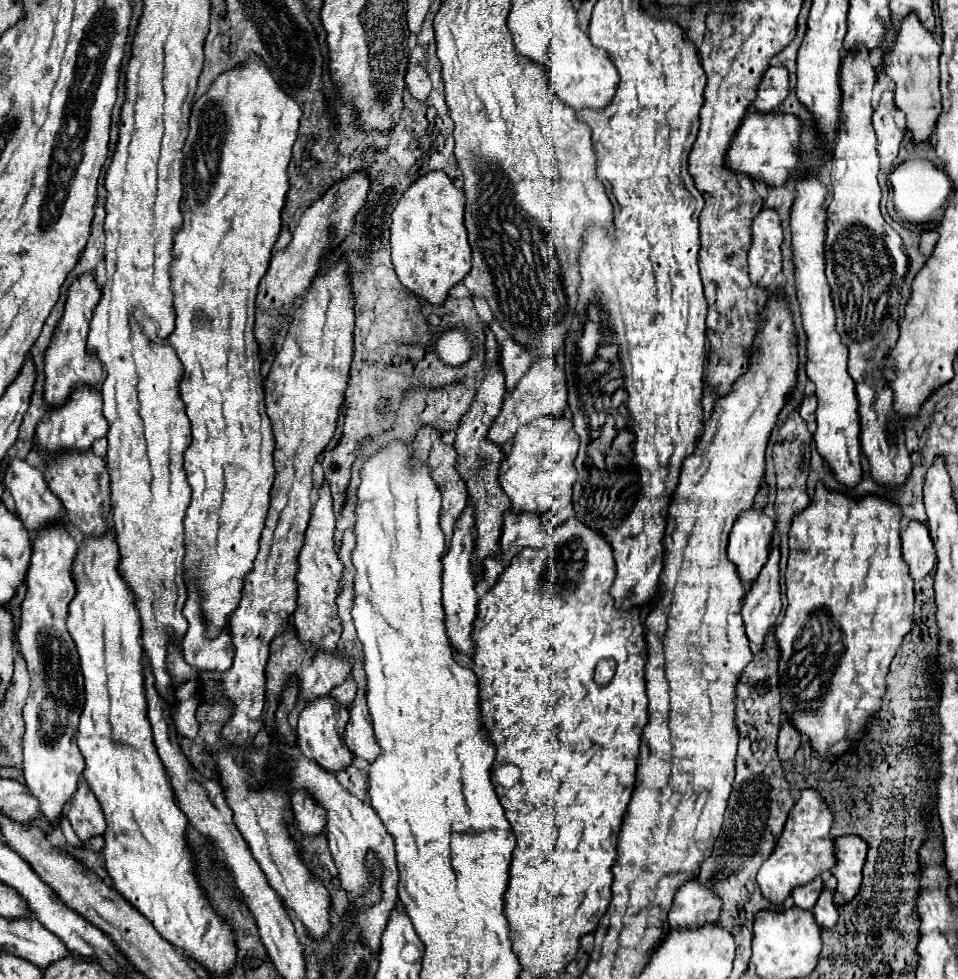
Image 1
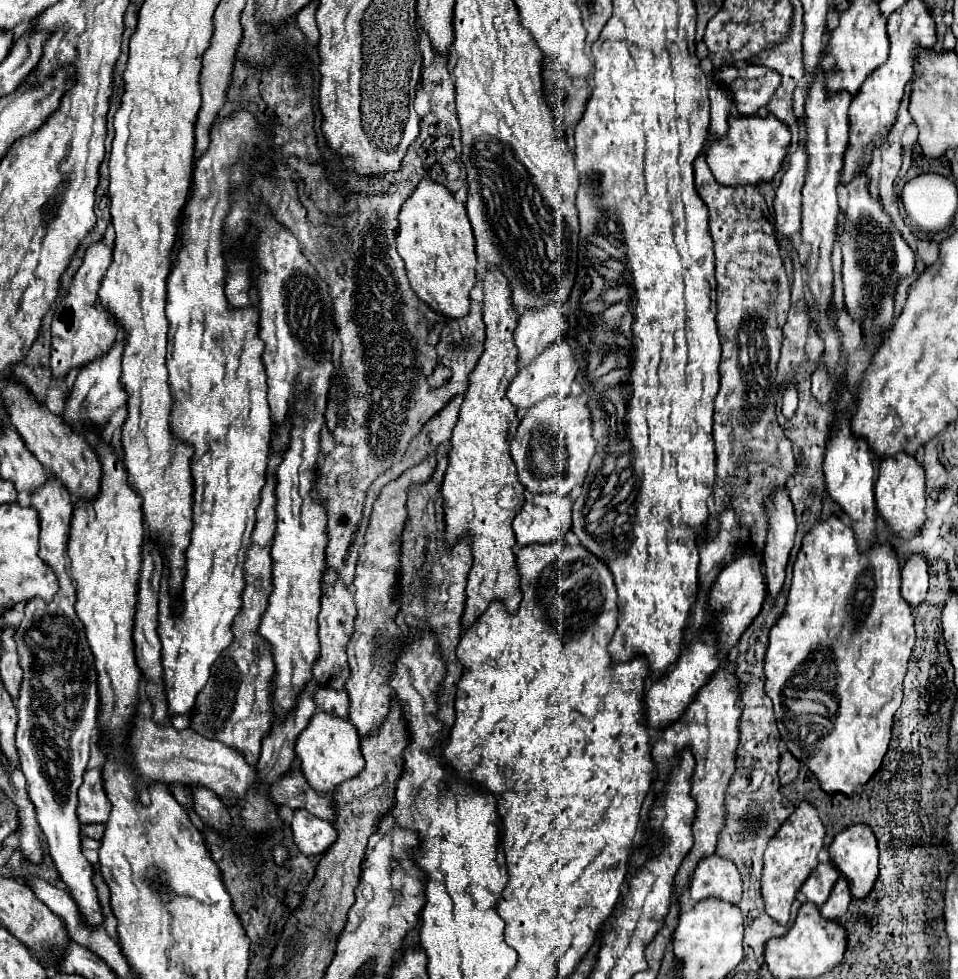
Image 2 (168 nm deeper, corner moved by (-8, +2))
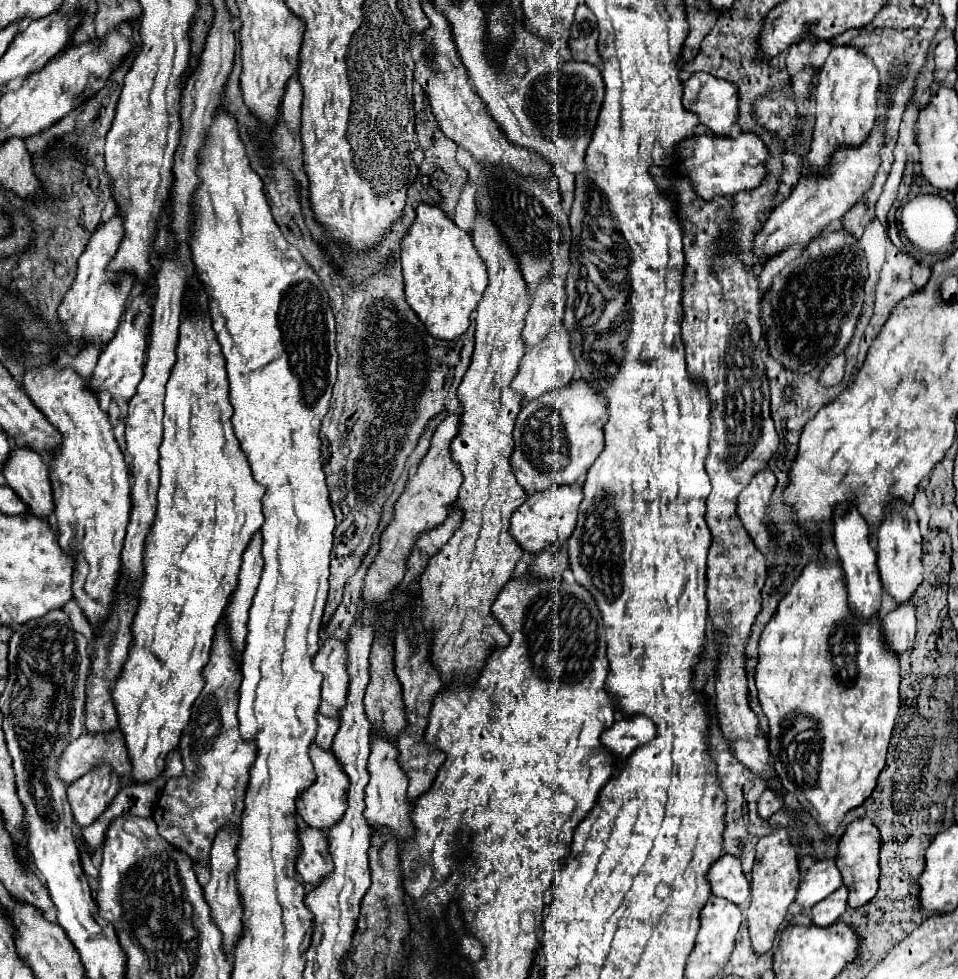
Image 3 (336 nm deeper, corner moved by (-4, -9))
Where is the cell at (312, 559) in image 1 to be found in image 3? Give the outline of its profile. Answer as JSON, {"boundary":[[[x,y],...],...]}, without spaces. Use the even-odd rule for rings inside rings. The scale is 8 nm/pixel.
{"boundary":[[[334,636],[326,638],[322,648],[314,656],[314,668],[324,676],[320,712],[324,716],[338,718],[338,712],[346,704],[346,694],[350,686],[346,640],[338,640]]]}

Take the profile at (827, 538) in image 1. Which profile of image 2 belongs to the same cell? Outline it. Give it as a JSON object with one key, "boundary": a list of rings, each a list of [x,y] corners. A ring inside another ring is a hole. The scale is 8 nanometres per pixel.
{"boundary":[[[832,515],[826,521],[818,521],[804,535],[784,613],[768,635],[764,675],[766,693],[774,703],[774,717],[784,747],[812,771],[828,795],[842,793],[850,797],[882,765],[892,739],[894,713],[902,703],[902,681],[914,647],[914,617],[910,605],[920,605],[926,591],[928,563],[922,555],[906,561],[900,583],[896,553],[888,545],[878,543],[866,553],[858,553],[856,535],[850,527],[842,527],[842,519]]]}

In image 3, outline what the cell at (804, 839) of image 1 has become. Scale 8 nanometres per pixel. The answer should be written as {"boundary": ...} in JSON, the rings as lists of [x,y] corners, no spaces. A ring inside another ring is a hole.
{"boundary":[[[776,828],[772,834],[760,838],[756,844],[756,864],[752,870],[752,894],[748,908],[744,912],[750,924],[750,938],[756,952],[768,952],[776,940],[776,932],[784,922],[788,906],[794,902],[798,884],[800,884],[800,866],[798,866],[798,852],[792,846],[790,834],[786,828]]]}

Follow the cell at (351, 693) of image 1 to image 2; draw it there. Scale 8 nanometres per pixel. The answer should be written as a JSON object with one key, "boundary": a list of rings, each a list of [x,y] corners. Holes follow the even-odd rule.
{"boundary":[[[322,687],[322,689],[318,689],[314,693],[314,703],[316,703],[316,709],[320,707],[318,711],[348,719],[350,701],[348,701],[348,693],[346,691],[334,691],[334,689],[324,689]]]}

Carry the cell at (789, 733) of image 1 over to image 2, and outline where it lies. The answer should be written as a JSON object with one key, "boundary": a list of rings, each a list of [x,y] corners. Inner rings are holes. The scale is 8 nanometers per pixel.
{"boundary":[[[784,753],[782,759],[780,759],[780,769],[778,769],[780,787],[792,783],[796,779],[796,775],[798,775],[798,769],[800,769],[800,763],[790,753]]]}

